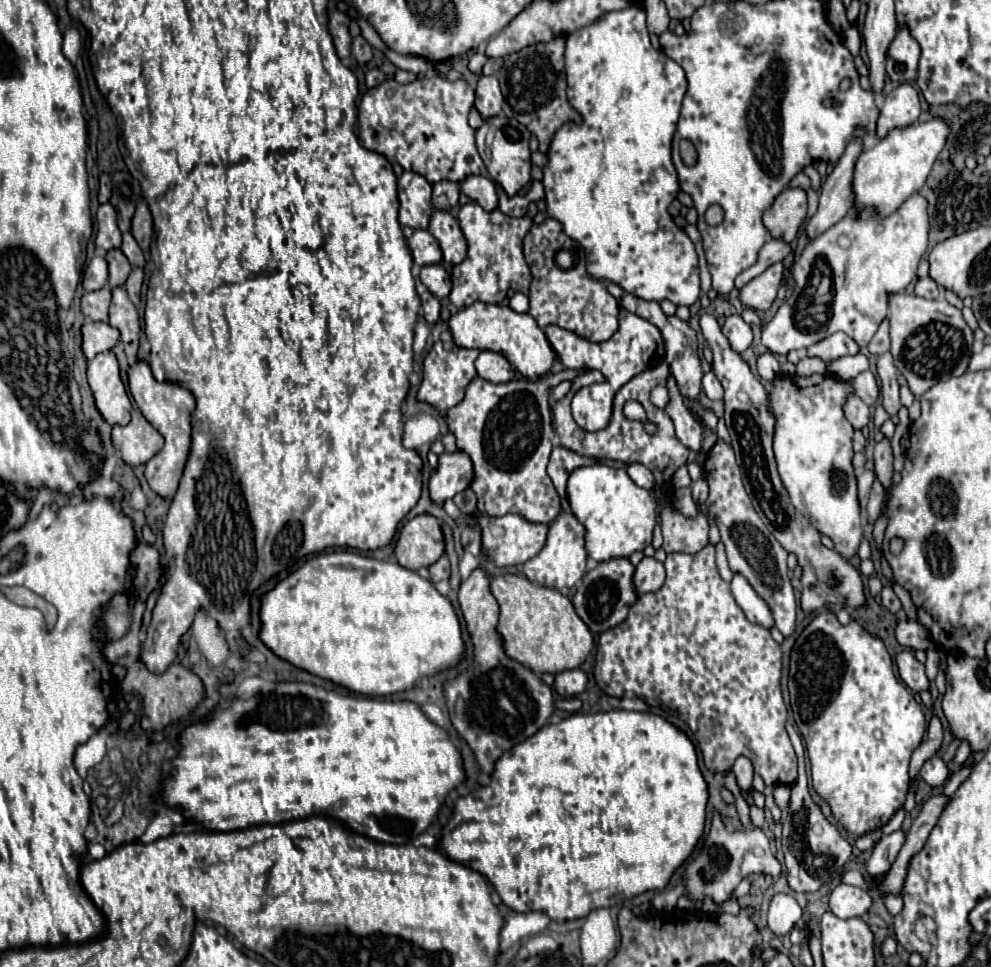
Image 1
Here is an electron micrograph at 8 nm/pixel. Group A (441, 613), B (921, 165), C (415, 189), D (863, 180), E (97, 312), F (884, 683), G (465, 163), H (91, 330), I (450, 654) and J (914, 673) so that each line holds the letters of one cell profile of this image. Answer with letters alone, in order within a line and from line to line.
A I
B D
C
E
F
G
H
J

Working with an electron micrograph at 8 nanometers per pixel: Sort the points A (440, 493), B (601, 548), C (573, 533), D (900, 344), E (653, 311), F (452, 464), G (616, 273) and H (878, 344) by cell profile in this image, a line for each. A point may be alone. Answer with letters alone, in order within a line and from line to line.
A F
B
C
D
E
G
H

